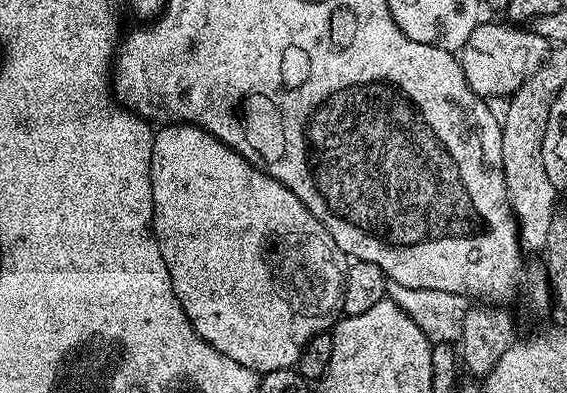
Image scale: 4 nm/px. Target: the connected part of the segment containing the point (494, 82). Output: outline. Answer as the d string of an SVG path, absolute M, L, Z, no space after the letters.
M481 23L473 30L468 43L457 55L461 69L465 73L465 81L469 81L471 88L484 97L514 95L515 91L529 81L535 70L542 67L549 54L547 39L538 35L535 30L503 23Z

